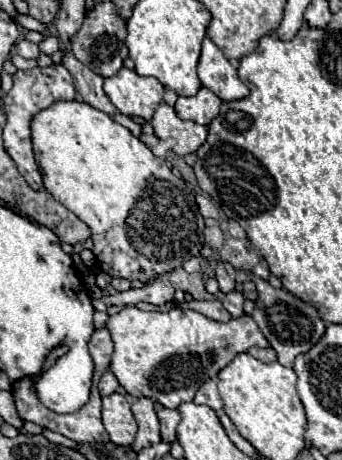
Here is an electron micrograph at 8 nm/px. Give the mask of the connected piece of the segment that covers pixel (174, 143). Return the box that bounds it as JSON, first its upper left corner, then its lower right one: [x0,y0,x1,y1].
[149,102,207,156]

